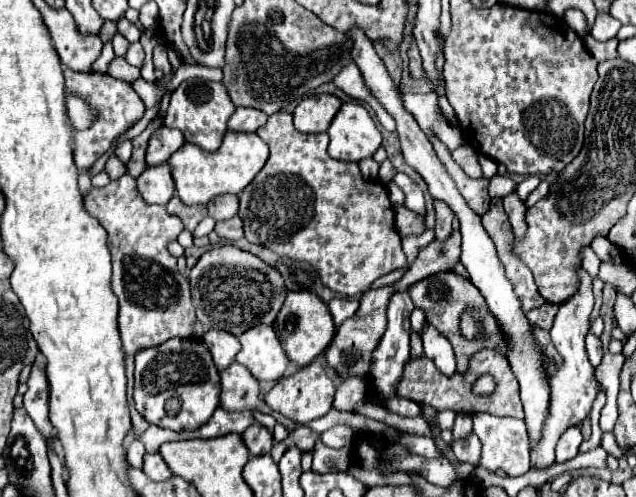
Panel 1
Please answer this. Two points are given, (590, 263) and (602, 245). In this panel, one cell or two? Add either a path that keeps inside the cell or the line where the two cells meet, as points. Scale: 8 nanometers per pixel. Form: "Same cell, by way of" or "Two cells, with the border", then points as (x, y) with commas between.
Two cells, with the border (590, 246), (592, 246), (593, 251), (596, 252), (596, 255), (598, 255), (601, 261)

